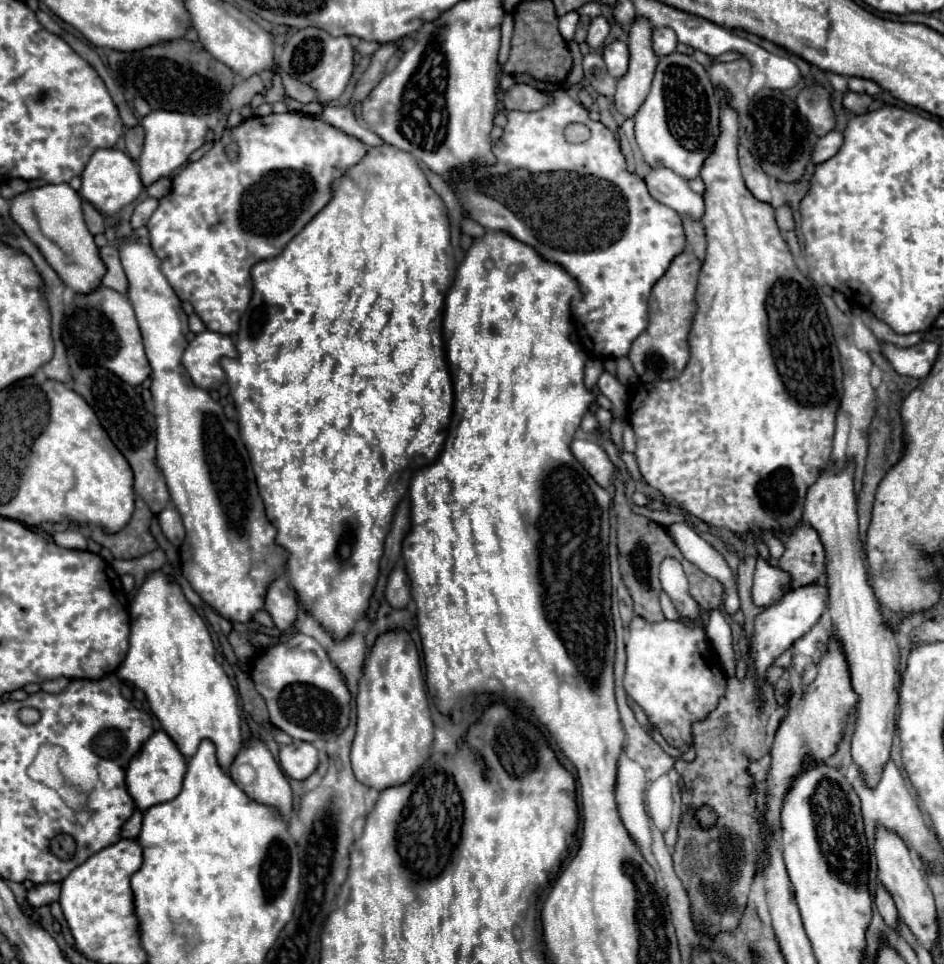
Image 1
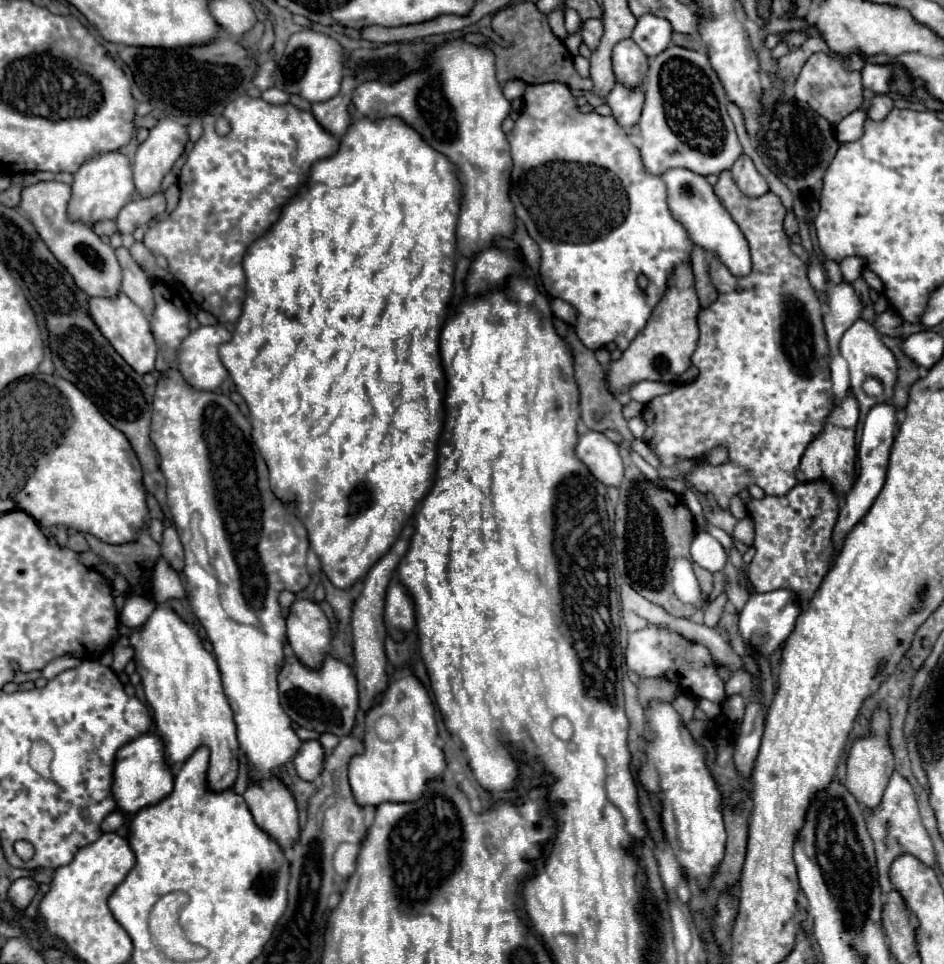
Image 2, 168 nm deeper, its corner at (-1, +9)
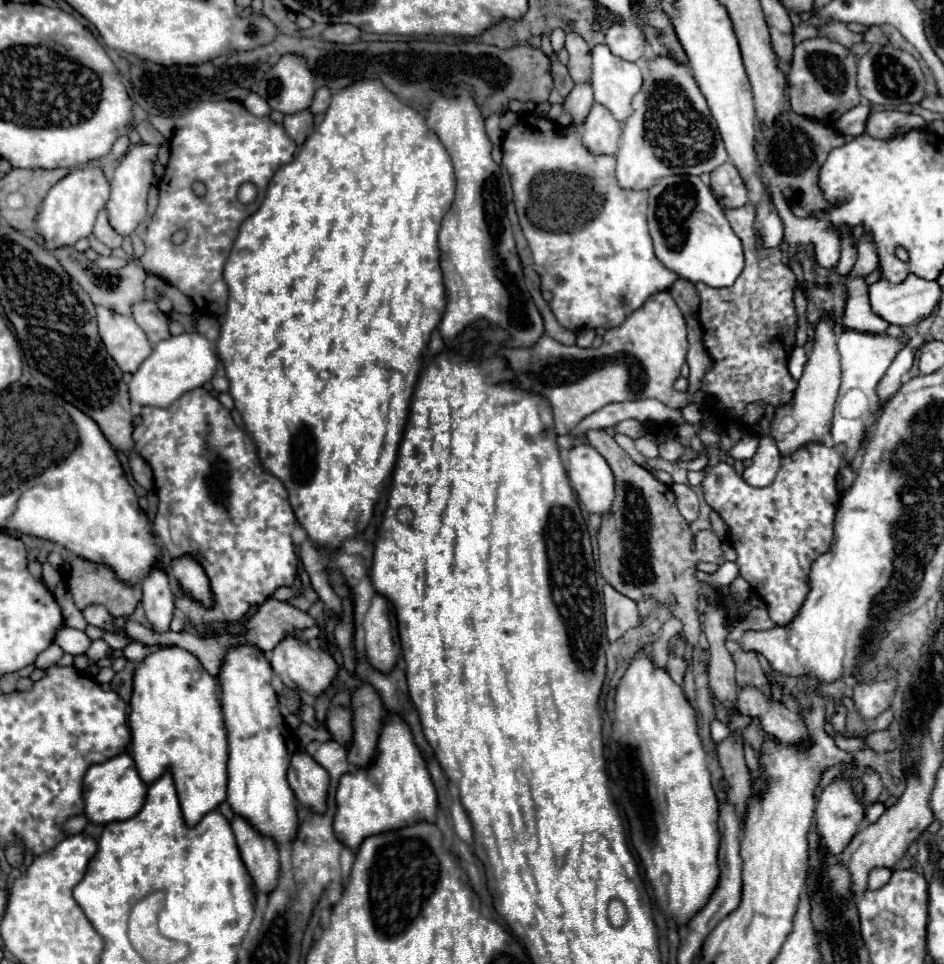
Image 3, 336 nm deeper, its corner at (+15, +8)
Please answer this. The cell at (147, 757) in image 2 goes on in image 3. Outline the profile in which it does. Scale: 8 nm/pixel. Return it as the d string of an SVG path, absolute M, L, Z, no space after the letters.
M128 753L116 755L108 761L92 765L88 769L88 773L84 777L84 789L82 789L84 815L94 825L106 825L112 821L130 819L144 805L144 791L146 791L146 785L140 779L132 757Z

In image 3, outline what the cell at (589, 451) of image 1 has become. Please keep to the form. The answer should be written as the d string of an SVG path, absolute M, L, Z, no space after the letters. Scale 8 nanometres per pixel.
M578 445L568 453L568 479L582 509L606 515L614 501L614 475L606 459L590 445Z

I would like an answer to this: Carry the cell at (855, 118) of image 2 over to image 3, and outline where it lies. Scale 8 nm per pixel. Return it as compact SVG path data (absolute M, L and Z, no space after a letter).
M860 103L858 107L850 109L848 113L844 113L838 121L836 121L836 129L846 135L846 137L856 137L856 135L862 135L864 129L866 129L866 119L870 115L870 105L866 103Z

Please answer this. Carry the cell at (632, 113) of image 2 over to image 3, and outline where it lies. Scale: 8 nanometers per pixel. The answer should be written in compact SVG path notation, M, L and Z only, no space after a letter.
M594 103L582 125L582 145L594 157L616 155L620 133L622 133L622 127L616 127L616 121L612 119L612 115L608 115L604 107Z

